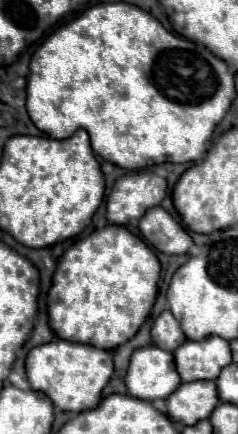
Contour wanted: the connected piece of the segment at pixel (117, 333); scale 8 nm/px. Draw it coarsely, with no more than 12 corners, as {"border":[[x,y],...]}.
{"border":[[125,227],[73,243],[47,293],[59,339],[129,341],[157,255]]}

